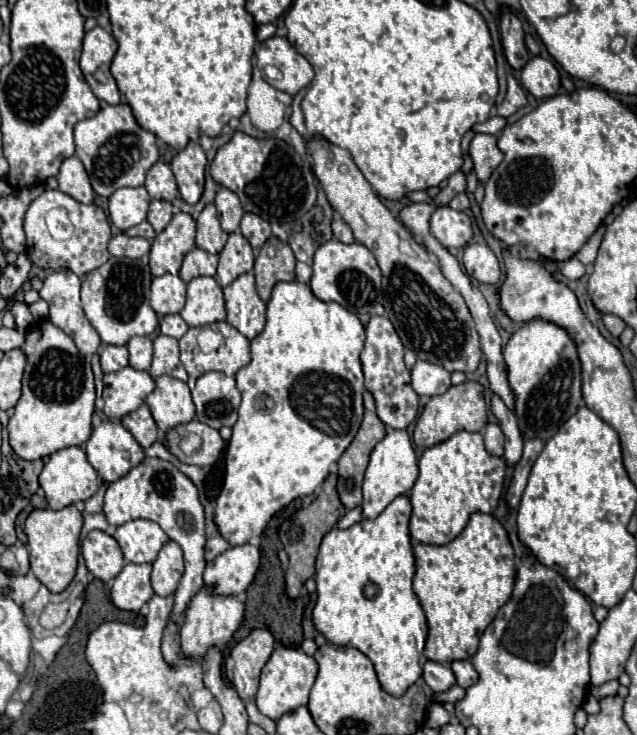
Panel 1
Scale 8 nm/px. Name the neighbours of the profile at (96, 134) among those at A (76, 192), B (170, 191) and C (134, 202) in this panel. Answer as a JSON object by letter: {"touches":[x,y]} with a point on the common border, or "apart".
{"A":{"touches":[86,174]},"B":{"touches":[149,170]},"C":{"touches":[125,186]}}

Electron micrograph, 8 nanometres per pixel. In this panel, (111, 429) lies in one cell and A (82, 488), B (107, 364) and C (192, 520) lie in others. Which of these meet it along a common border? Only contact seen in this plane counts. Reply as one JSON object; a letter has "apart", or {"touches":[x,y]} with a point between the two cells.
{"A":{"touches":[90,463]},"B":"apart","C":{"touches":[128,471]}}

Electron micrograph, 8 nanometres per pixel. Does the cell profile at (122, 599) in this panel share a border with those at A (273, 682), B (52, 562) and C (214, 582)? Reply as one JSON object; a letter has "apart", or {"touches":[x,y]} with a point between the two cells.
{"A":"apart","B":"apart","C":"apart"}

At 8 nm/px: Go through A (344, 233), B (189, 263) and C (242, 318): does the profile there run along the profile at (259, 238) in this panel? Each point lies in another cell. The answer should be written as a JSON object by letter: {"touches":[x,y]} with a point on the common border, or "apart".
{"A":"apart","B":"apart","C":"apart"}

